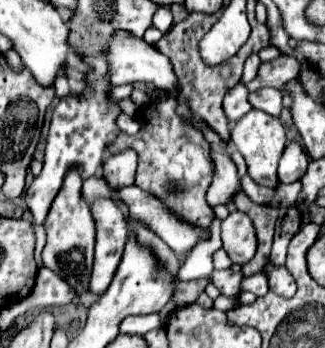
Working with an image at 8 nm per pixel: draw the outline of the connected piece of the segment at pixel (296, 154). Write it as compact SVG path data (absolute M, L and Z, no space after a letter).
M297 141L287 143L285 153L279 161L279 181L281 183L293 183L299 181L309 165L309 155L303 151L303 147Z

